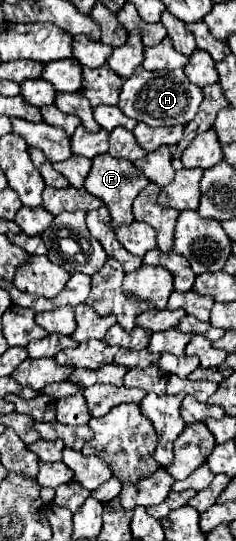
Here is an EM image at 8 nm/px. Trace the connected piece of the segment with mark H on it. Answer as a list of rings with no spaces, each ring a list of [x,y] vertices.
[[[139,65],[135,75],[125,79],[123,83],[119,107],[127,117],[143,121],[149,127],[163,127],[163,125],[187,125],[195,117],[201,101],[203,101],[201,87],[193,85],[183,73],[183,69],[147,71]]]

